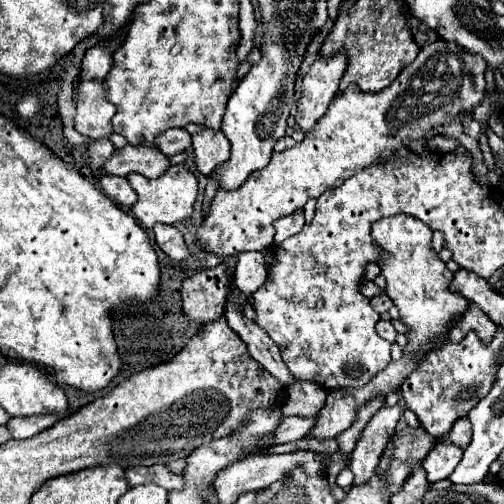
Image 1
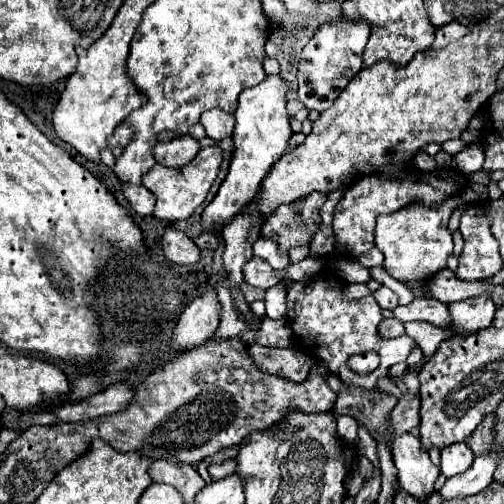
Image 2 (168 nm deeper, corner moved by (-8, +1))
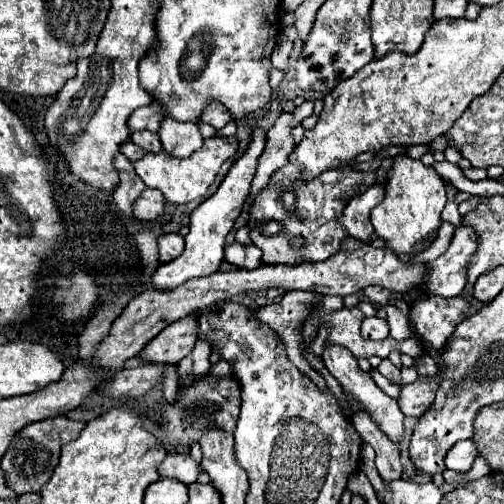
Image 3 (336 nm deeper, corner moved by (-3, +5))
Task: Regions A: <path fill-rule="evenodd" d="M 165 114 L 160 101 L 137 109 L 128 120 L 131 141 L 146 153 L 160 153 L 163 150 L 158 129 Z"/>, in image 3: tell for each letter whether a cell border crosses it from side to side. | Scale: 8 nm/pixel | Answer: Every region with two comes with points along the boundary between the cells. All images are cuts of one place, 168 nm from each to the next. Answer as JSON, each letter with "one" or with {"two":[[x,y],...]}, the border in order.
{"A":{"two":[[131,134],[139,129],[148,129],[157,134]]}}

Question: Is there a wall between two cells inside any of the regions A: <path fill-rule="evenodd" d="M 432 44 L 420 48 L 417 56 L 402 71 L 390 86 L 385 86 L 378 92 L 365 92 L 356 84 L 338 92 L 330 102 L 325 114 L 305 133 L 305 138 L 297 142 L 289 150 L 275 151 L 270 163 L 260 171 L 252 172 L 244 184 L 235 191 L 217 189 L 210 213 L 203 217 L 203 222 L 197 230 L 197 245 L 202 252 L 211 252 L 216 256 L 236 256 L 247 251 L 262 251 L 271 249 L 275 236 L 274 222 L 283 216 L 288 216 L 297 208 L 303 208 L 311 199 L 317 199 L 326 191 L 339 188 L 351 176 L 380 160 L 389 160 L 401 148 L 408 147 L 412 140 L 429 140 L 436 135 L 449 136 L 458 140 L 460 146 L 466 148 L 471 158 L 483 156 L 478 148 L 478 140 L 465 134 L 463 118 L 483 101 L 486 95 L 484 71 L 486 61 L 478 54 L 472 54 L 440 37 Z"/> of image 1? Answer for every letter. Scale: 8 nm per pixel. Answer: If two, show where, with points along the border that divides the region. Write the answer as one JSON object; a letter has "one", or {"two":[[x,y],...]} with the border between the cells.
{"A":"one"}

